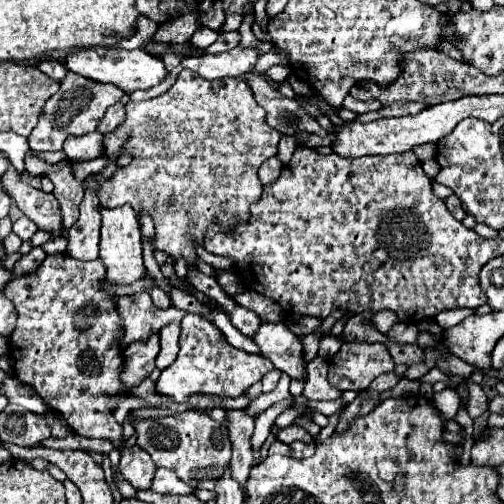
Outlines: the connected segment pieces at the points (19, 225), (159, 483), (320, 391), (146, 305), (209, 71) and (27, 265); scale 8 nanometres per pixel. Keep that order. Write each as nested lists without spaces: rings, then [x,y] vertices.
[[[26,216],[18,218],[18,220],[14,222],[14,228],[12,228],[12,232],[14,232],[16,236],[20,236],[22,240],[30,240],[36,230],[38,230],[38,226],[36,226],[32,220],[28,220]]]
[[[158,468],[152,490],[160,492],[160,494],[184,494],[184,496],[194,492],[192,486],[186,486],[172,470],[166,470],[166,468]]]
[[[316,356],[308,364],[308,382],[304,386],[304,396],[308,400],[336,400],[342,396],[342,390],[330,386],[328,382],[328,362]]]
[[[136,292],[130,296],[118,298],[118,312],[124,322],[122,346],[132,344],[134,340],[146,340],[152,332],[160,332],[172,320],[180,320],[186,312],[174,306],[162,310],[156,308],[150,300],[150,292]]]
[[[236,46],[224,54],[204,54],[204,56],[186,56],[182,60],[182,66],[188,70],[194,70],[206,80],[218,80],[226,76],[244,76],[254,70],[258,62],[256,48],[244,48]]]
[[[32,248],[28,254],[24,254],[16,266],[14,266],[14,278],[20,278],[20,276],[26,276],[34,270],[38,270],[38,266],[42,264],[42,258],[46,258],[46,252],[42,248]]]

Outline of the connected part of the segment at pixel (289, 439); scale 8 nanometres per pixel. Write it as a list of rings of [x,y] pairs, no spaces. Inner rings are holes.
[[[272,424],[270,430],[272,430],[272,432],[276,434],[276,438],[278,438],[280,442],[284,442],[284,444],[292,444],[292,442],[296,442],[296,440],[312,442],[312,436],[310,436],[304,428],[296,426],[296,424],[290,424],[290,426],[286,426],[286,428],[276,428],[276,424]]]

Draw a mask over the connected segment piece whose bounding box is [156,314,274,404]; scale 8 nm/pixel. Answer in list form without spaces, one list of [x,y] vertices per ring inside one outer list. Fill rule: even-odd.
[[[186,314],[182,318],[178,358],[172,366],[162,370],[156,382],[156,392],[172,398],[178,404],[186,402],[194,394],[238,398],[238,396],[244,396],[248,388],[256,384],[272,368],[274,366],[268,362],[268,358],[248,354],[244,350],[230,346],[224,334],[208,318],[202,318],[198,314]]]

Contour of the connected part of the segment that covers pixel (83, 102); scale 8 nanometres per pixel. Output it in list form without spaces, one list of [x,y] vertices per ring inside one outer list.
[[[68,72],[66,78],[60,82],[60,90],[46,102],[36,128],[28,136],[30,150],[34,152],[56,152],[62,150],[64,140],[68,136],[82,136],[88,132],[94,132],[106,114],[106,110],[116,104],[124,96],[118,86],[102,84],[102,82],[90,82],[88,78],[82,78],[74,72]]]

